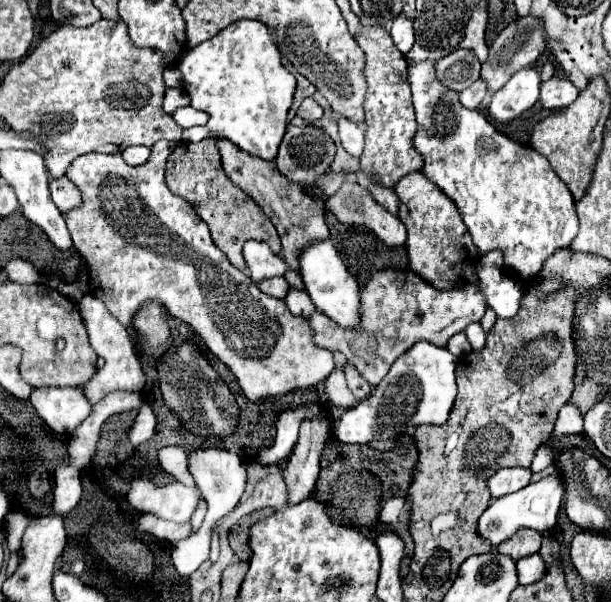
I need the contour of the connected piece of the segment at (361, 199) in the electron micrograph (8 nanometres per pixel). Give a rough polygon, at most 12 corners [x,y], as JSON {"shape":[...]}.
{"shape":[[359,182],[325,206],[343,224],[365,224],[387,246],[403,246],[407,230]]}

